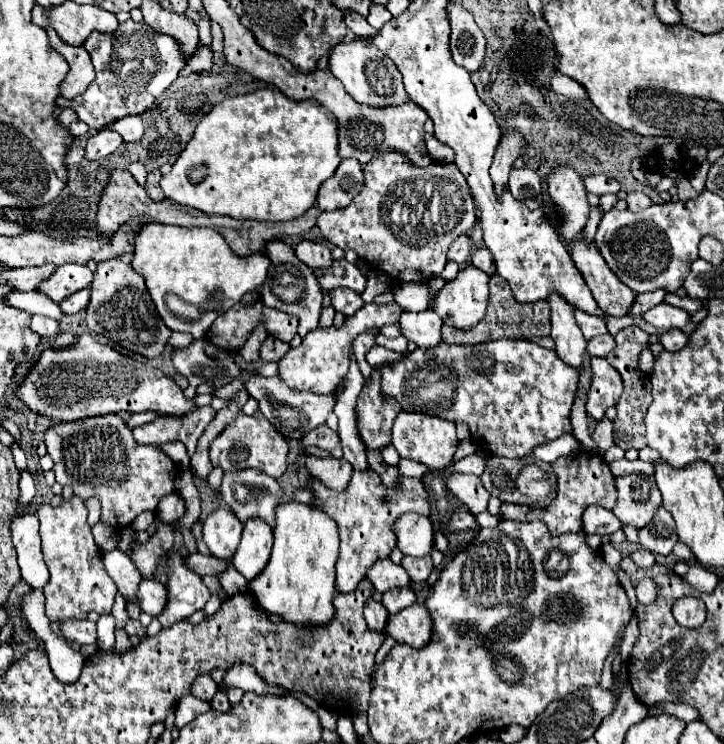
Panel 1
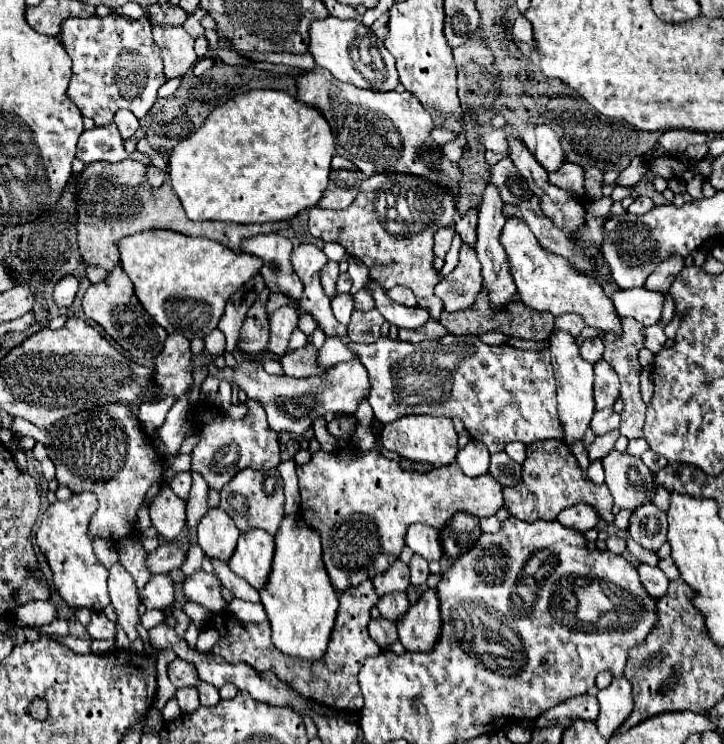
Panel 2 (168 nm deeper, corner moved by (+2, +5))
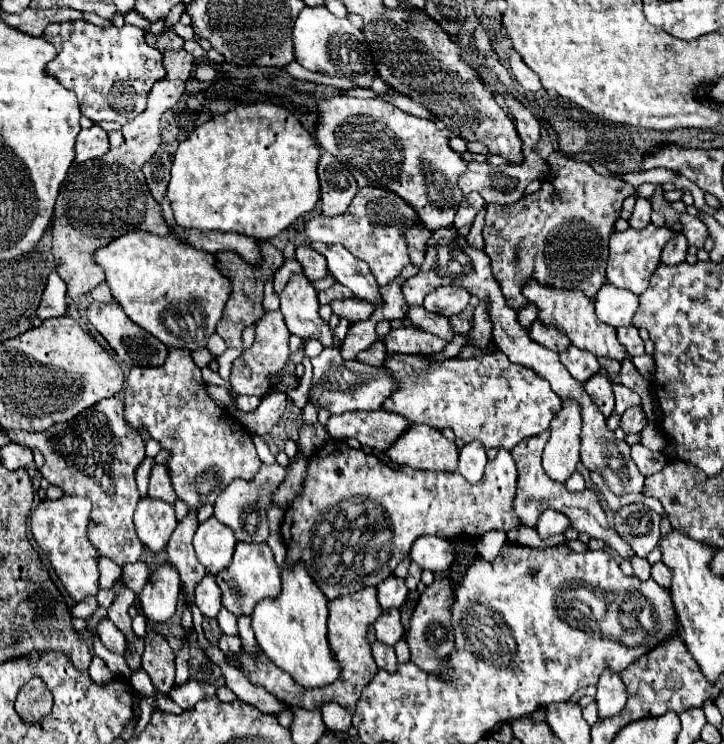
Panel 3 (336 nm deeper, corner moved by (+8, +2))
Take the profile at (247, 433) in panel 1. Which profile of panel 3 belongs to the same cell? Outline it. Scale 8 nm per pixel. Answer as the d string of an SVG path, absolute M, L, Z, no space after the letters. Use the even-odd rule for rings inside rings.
M169 348L163 366L131 368L125 386L125 418L129 426L149 430L153 440L171 450L167 468L175 494L195 508L215 504L233 478L251 480L263 464L251 434L239 422L227 418L225 410L207 396L206 388L199 366L185 348Z

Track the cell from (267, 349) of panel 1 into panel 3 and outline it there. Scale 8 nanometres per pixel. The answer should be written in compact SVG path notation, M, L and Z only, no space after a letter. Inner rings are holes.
M269 242L261 244L261 254L263 254L263 262L259 266L251 266L247 264L239 254L235 252L217 252L217 264L221 268L221 272L233 282L233 292L229 296L229 302L223 310L223 316L217 324L217 334L225 340L225 344L229 348L243 348L243 330L259 320L259 312L263 312L261 302L263 302L263 284L265 280L269 280L283 264L283 254Z

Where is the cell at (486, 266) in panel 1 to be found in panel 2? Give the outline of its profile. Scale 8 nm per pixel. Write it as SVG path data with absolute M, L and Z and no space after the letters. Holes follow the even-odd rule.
M469 209L465 215L459 217L459 221L455 221L455 231L461 235L461 239L469 245L475 245L475 233L477 229L477 209Z

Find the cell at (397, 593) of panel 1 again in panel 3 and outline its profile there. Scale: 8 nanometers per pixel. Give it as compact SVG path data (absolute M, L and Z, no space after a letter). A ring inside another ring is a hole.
M389 608L389 610L383 610L381 616L377 618L375 622L375 634L377 634L377 640L393 646L395 642L399 642L403 638L403 626L401 626L401 620L399 620L399 610L397 608Z

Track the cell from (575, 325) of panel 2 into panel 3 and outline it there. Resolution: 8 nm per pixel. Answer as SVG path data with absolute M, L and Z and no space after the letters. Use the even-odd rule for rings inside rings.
M535 320L535 324L529 328L529 336L537 344L555 352L563 352L565 348L569 348L569 338L557 326L545 326L541 320Z

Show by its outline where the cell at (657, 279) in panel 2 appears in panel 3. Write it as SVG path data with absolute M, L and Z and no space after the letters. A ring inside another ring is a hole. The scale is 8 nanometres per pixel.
M677 234L677 240L671 240L667 246L665 246L665 252L661 254L661 264L681 264L685 260L685 254L687 254L687 240L681 234Z

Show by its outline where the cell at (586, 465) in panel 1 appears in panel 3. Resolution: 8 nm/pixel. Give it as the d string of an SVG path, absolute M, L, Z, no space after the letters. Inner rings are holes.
M543 432L541 436L533 436L529 440L523 440L521 444L517 444L517 448L511 450L511 456L513 456L515 464L517 464L517 492L515 492L513 508L515 508L515 514L519 516L519 520L527 528L535 528L535 524L539 520L539 514L545 508L563 512L571 520L571 526L577 532L585 532L591 538L603 540L607 546L617 550L621 558L629 560L633 556L633 552L631 552L629 544L625 544L625 540L621 540L621 536L607 524L607 516L605 516L603 508L599 506L597 494L595 492L569 492L565 484L559 484L559 482L551 480L545 474L545 470L541 466L541 454L543 454L543 448L545 448L547 440L549 440L549 432Z

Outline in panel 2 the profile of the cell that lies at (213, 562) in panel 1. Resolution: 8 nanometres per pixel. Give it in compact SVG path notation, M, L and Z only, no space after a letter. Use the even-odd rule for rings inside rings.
M163 543L155 551L147 553L145 565L149 573L169 573L171 569L181 567L183 561L185 561L185 553L179 547L175 547L173 543Z

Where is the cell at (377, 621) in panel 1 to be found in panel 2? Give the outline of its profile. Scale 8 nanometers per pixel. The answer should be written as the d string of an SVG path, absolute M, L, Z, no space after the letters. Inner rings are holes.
M371 619L369 635L381 647L381 651L389 651L389 645L397 641L397 627L387 619Z

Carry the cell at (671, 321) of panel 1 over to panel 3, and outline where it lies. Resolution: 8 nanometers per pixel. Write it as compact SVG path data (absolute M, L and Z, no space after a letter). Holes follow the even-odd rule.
M605 284L595 296L597 318L613 328L631 326L637 308L639 308L639 296L635 296L629 290L613 288L611 284Z

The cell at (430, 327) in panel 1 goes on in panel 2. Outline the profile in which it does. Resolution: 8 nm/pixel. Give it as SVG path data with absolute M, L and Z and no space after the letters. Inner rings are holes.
M369 279L367 285L365 285L365 289L373 295L377 311L379 311L391 325L397 325L399 329L417 329L417 327L421 327L423 323L429 321L429 313L427 313L425 309L405 307L405 305L399 305L399 303L391 301L391 299L387 297L387 291L379 285L379 281Z

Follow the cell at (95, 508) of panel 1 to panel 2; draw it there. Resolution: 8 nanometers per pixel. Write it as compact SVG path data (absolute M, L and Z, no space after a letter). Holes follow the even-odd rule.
M95 539L95 541L93 541L93 549L95 549L97 559L105 565L105 569L111 569L111 565L119 561L117 547L115 547L111 541L101 541L101 539Z

